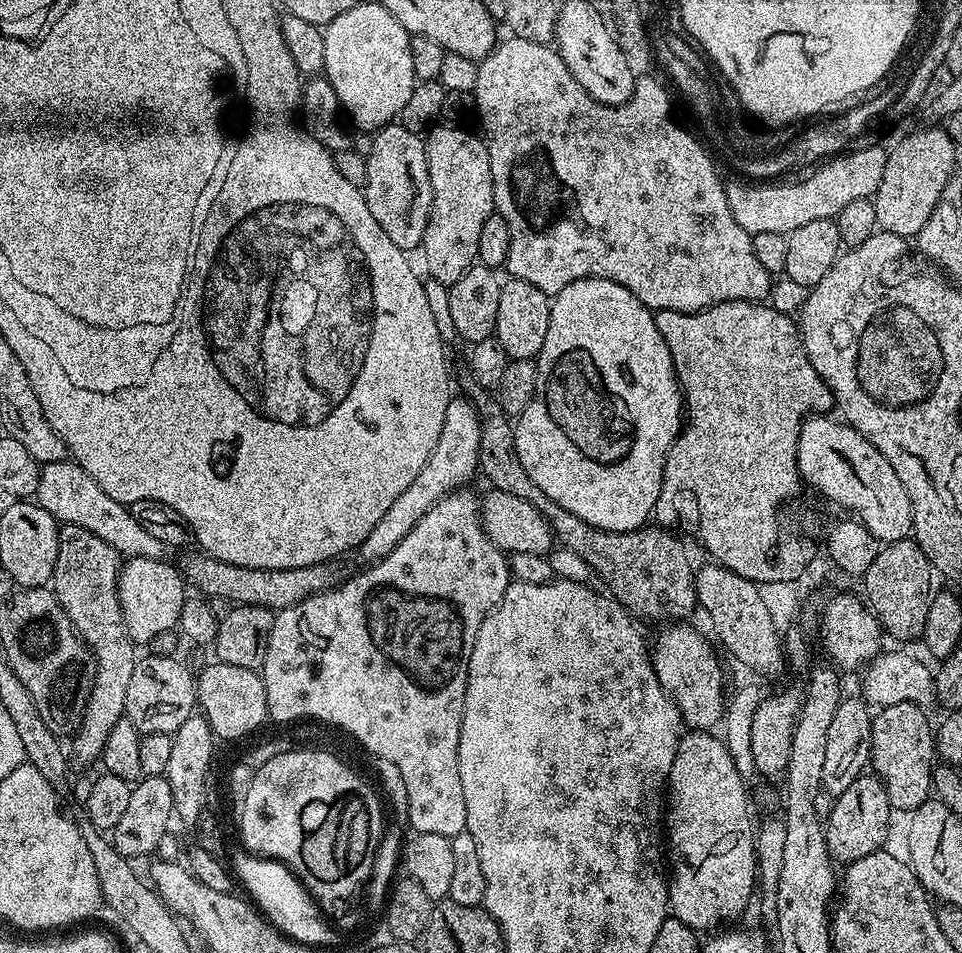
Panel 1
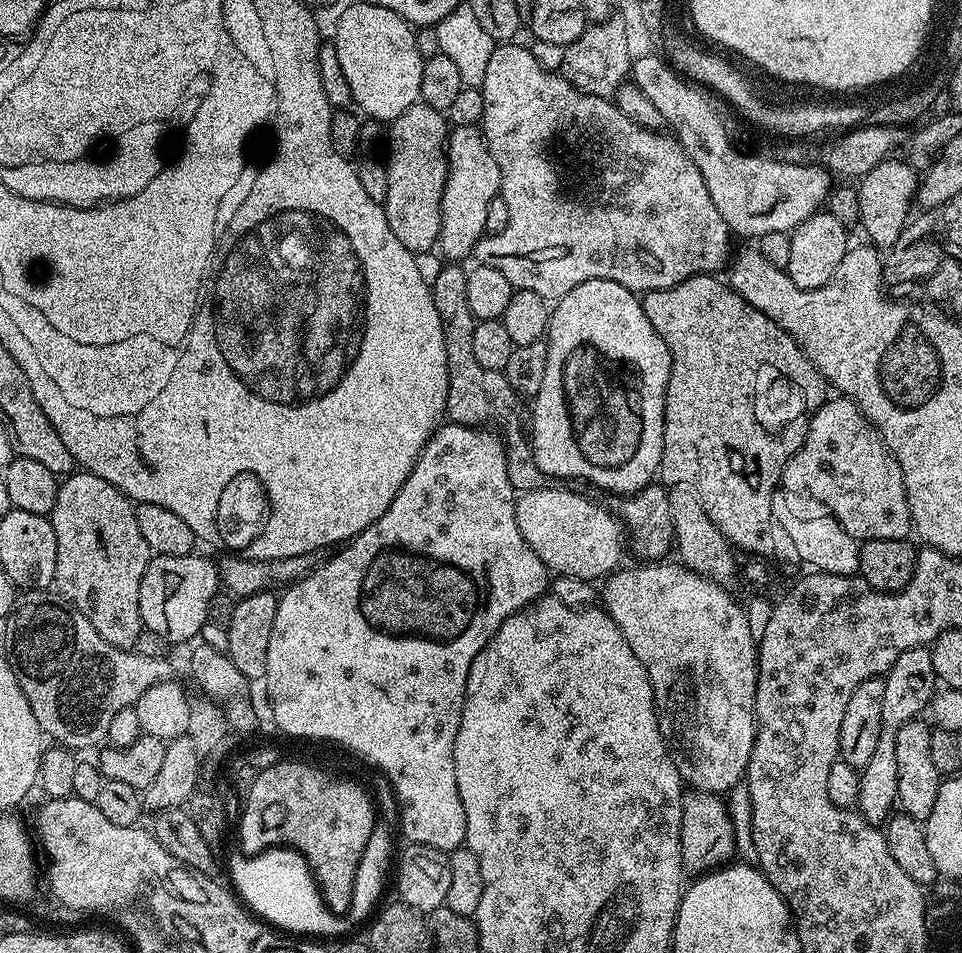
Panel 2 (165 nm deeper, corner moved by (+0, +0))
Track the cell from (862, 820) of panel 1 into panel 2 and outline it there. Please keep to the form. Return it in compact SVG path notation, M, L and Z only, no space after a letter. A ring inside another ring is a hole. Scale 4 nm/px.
M927 647L911 648L906 654L898 654L898 658L888 667L883 677L884 693L882 694L881 732L878 734L877 746L866 762L859 769L860 785L858 786L855 807L869 824L883 825L893 815L898 801L898 754L894 751L894 742L898 730L906 726L906 722L917 719L920 711L927 709L938 688L938 681L932 669L932 653Z

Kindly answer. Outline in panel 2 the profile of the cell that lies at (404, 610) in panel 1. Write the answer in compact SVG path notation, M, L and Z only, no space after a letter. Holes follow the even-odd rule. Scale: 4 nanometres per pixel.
M451 422L441 423L440 427L432 433L432 436L426 442L426 446L422 450L422 454L414 462L414 466L410 470L410 474L406 478L406 482L398 490L398 494L394 498L394 502L390 502L390 506L386 510L386 514L382 514L382 518L378 518L370 526L366 526L366 530L362 530L358 535L353 536L339 550L333 551L329 560L321 559L311 572L306 573L300 580L287 585L279 593L276 605L278 606L278 614L274 614L274 630L270 630L270 650L266 650L266 674L263 683L268 684L268 692L266 699L270 705L271 723L281 728L288 736L301 736L304 740L333 740L336 744L341 744L344 748L349 748L352 752L357 752L364 760L369 760L372 764L377 764L379 771L387 777L392 785L392 790L396 796L396 802L399 804L398 828L404 831L405 841L408 844L421 844L427 848L437 848L439 852L452 852L456 848L461 847L466 841L466 810L462 810L462 798L458 794L458 778L454 778L454 738L458 738L458 726L462 722L462 710L464 709L464 695L466 694L466 678L470 666L474 662L474 658L486 646L486 642L490 642L490 638L500 629L502 622L506 622L506 618L510 618L516 612L520 612L529 604L535 604L549 591L550 573L542 561L538 558L538 554L534 554L534 550L530 550L530 546L526 546L526 542L522 538L522 532L518 530L518 520L516 518L516 497L518 493L510 486L510 476L506 474L506 458L504 457L504 441L493 429L488 426L473 426L471 424L454 424Z

